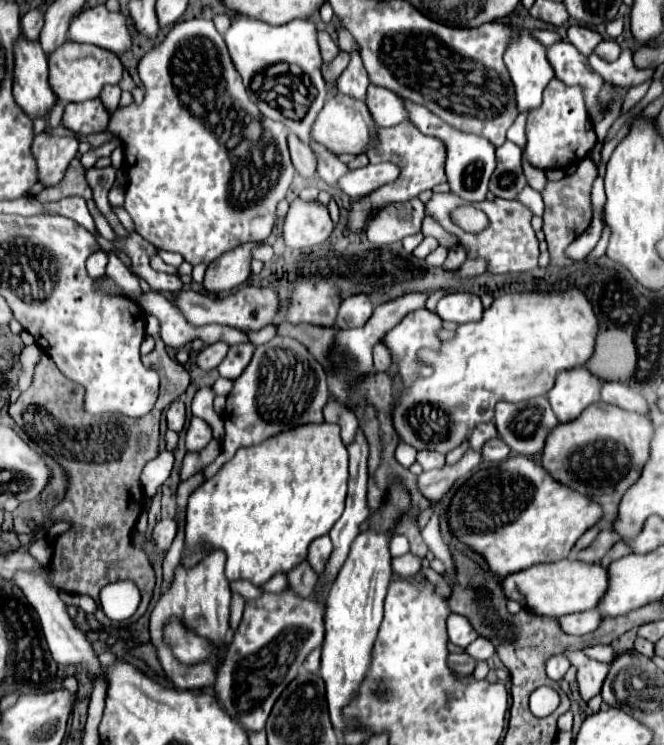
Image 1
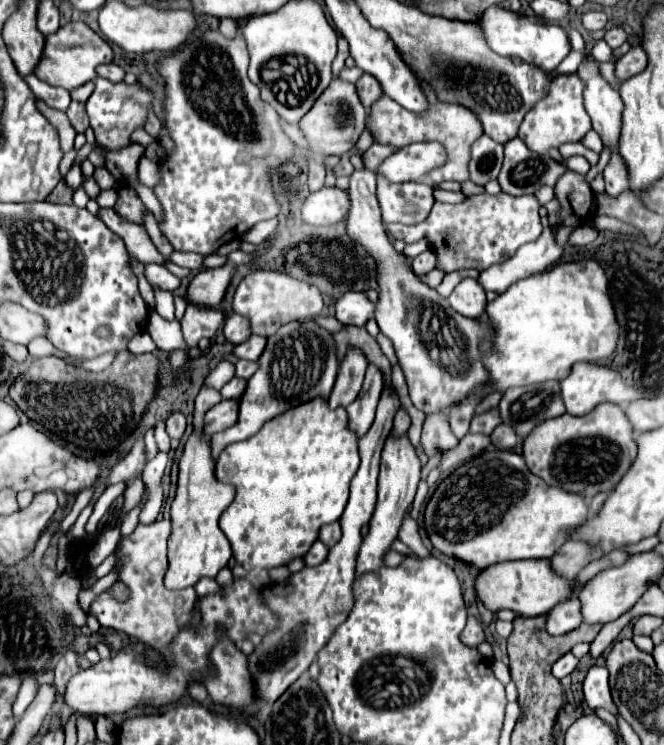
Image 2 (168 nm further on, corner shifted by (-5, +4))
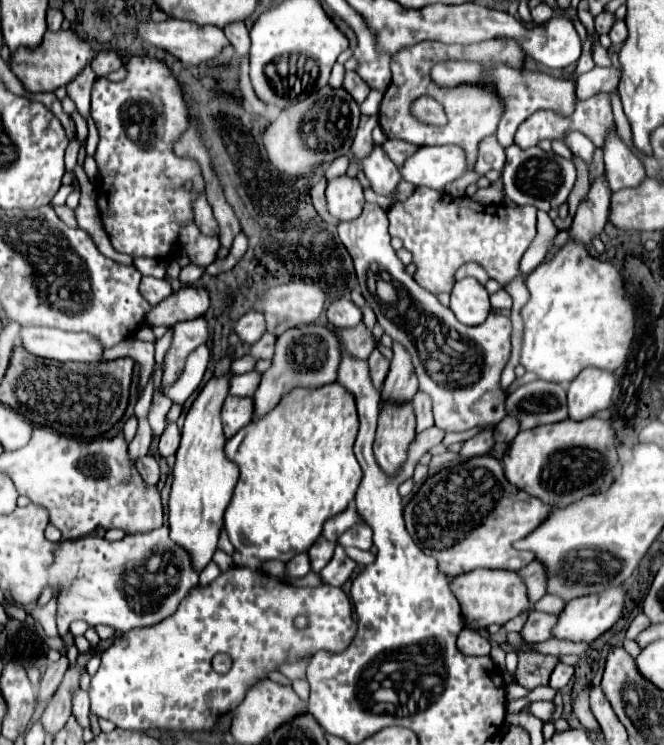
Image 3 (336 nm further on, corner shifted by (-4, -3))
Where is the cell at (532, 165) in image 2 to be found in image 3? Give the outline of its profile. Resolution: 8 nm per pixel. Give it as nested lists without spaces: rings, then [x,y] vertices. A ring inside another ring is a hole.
[[[510,145],[506,149],[506,165],[502,173],[502,183],[506,197],[516,205],[534,205],[538,209],[550,211],[558,209],[570,195],[576,183],[576,167],[572,161],[558,157],[556,153],[546,153],[540,147],[530,147],[522,151],[518,145]]]

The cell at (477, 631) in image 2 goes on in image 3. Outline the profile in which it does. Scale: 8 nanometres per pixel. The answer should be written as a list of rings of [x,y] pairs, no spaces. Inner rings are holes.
[[[462,629],[458,635],[458,649],[464,655],[490,655],[490,643],[474,629]]]

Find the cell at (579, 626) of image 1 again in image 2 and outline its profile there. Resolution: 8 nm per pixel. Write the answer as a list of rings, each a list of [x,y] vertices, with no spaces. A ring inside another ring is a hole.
[[[565,600],[565,604],[557,604],[547,614],[547,632],[551,632],[551,636],[567,634],[573,628],[577,628],[581,622],[583,618],[581,618],[579,600]]]

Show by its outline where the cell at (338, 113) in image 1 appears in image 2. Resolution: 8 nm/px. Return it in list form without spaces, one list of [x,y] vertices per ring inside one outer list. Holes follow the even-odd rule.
[[[333,78],[329,88],[315,100],[313,108],[299,120],[299,130],[303,132],[305,140],[309,142],[309,150],[323,156],[343,156],[353,148],[353,138],[363,132],[365,128],[365,108],[357,96],[357,90],[353,84],[347,84],[339,78]]]

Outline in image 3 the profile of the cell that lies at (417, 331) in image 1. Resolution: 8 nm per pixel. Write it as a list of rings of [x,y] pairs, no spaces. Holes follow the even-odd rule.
[[[364,203],[362,215],[358,219],[340,223],[338,235],[340,235],[340,241],[344,243],[344,247],[348,247],[348,253],[352,255],[362,295],[368,301],[368,305],[374,309],[384,333],[390,335],[392,341],[400,343],[410,353],[414,373],[420,383],[420,391],[424,391],[432,399],[436,427],[440,427],[444,431],[468,431],[474,427],[480,427],[484,431],[494,429],[506,417],[504,391],[498,387],[498,381],[500,381],[500,373],[502,373],[506,361],[510,359],[510,333],[512,333],[510,319],[502,317],[502,315],[488,315],[488,319],[476,327],[468,327],[468,325],[460,323],[454,317],[454,313],[450,311],[450,307],[444,307],[436,299],[436,295],[422,289],[406,273],[406,267],[396,257],[396,251],[390,245],[386,211],[376,203]]]

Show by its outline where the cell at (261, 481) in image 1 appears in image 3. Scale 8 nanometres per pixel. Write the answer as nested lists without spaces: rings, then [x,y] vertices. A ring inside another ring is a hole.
[[[332,383],[332,385],[320,387],[318,391],[306,391],[300,387],[298,387],[298,391],[290,391],[290,395],[286,395],[286,399],[282,399],[282,403],[278,403],[278,407],[274,407],[274,411],[270,411],[270,415],[264,415],[262,419],[254,419],[250,425],[246,425],[242,431],[238,431],[232,439],[228,439],[226,441],[226,457],[238,465],[240,479],[238,479],[236,495],[232,497],[228,509],[224,513],[224,529],[230,537],[230,543],[236,547],[236,551],[242,553],[244,557],[256,557],[260,561],[278,559],[282,563],[288,563],[298,553],[306,553],[314,545],[314,541],[320,537],[324,521],[342,513],[348,507],[348,503],[354,499],[354,493],[362,479],[362,469],[360,469],[360,465],[354,457],[354,451],[352,451],[356,435],[358,435],[358,415],[356,415],[354,397],[340,383]]]

